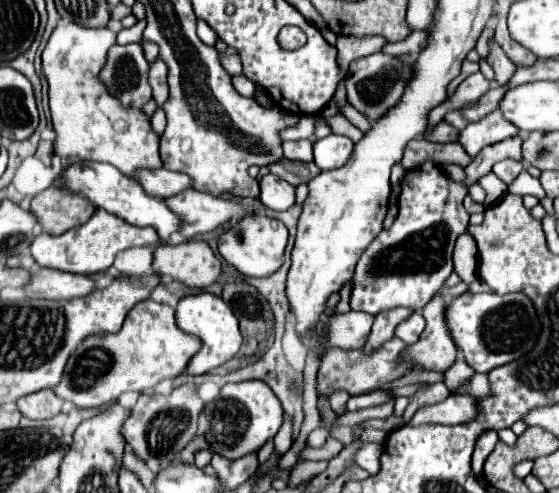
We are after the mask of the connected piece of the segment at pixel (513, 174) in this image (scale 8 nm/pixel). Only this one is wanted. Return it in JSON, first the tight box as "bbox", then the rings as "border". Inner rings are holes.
{"bbox":[493,160,523,184],"border":[[[503,160],[503,162],[495,164],[495,168],[493,168],[493,172],[495,172],[505,184],[511,184],[511,182],[519,176],[521,170],[523,170],[523,164],[521,164],[521,162],[515,162],[515,160]]]}

